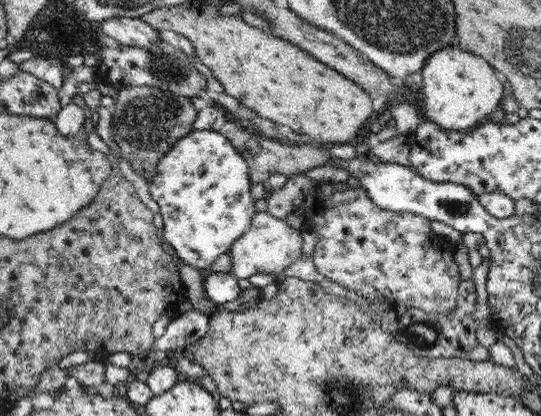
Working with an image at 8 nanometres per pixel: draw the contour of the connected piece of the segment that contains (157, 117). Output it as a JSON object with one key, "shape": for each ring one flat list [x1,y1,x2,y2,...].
{"shape":[[149,86,119,90,111,111,112,140,118,146,120,156,146,180,153,175,155,164,170,147,191,131,197,115,190,99]]}

